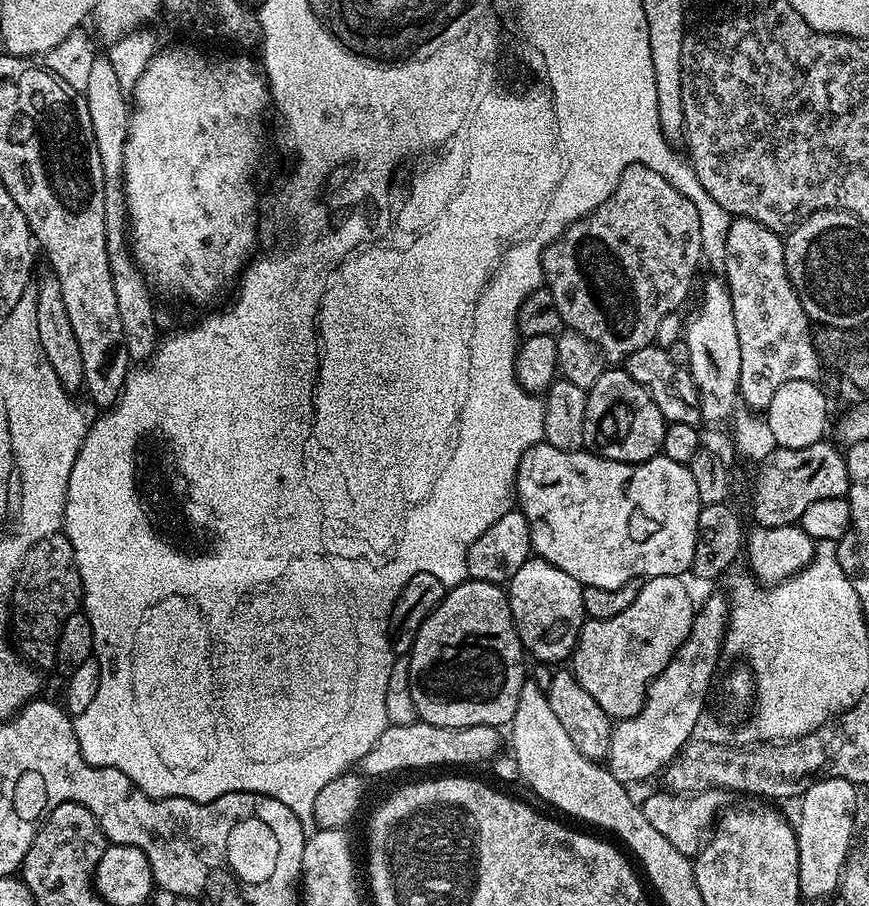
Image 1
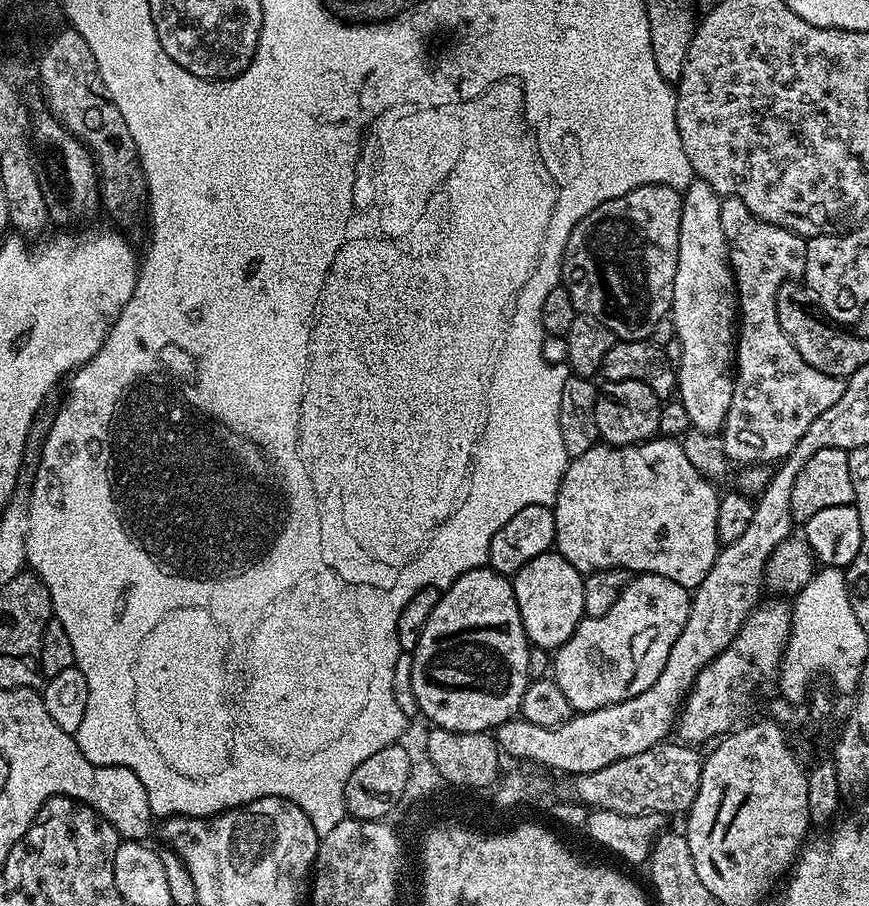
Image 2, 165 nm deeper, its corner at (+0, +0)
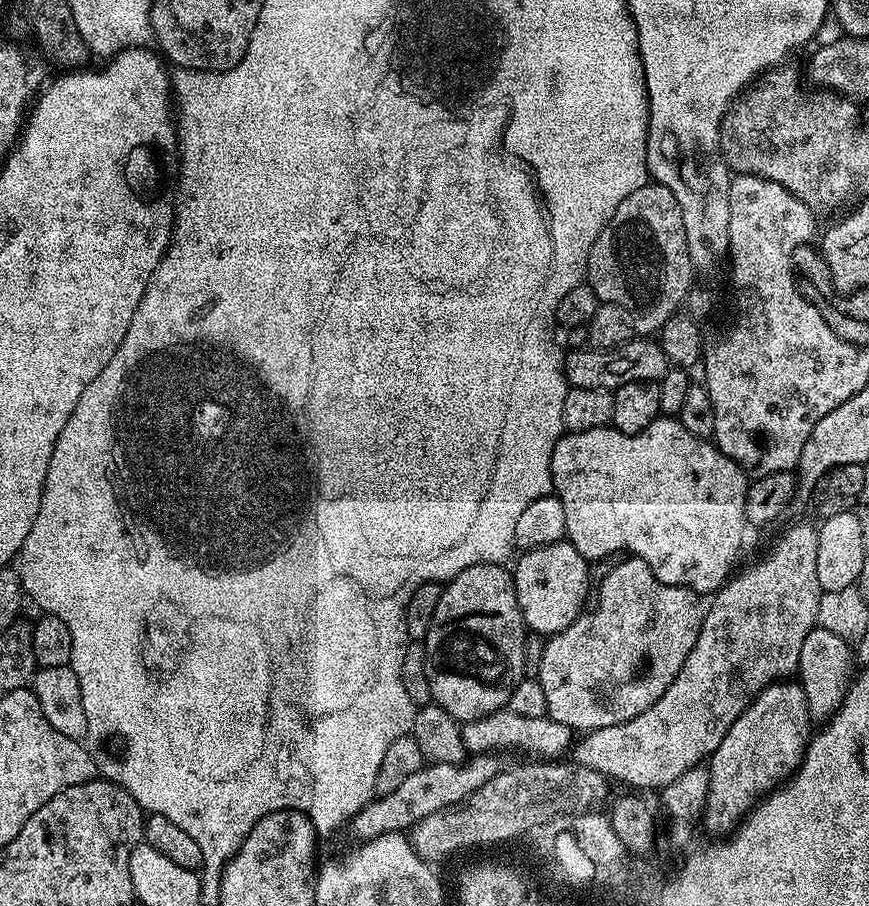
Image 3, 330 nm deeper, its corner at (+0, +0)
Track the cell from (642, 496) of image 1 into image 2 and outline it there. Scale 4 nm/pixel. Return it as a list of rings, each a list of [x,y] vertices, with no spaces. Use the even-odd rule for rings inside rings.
[[[653,438],[643,444],[609,446],[597,442],[586,454],[569,459],[568,469],[556,495],[555,551],[582,574],[625,568],[630,574],[670,578],[678,586],[695,590],[710,574],[716,553],[722,545],[718,538],[718,504],[721,493],[686,458],[683,443],[676,438]]]

